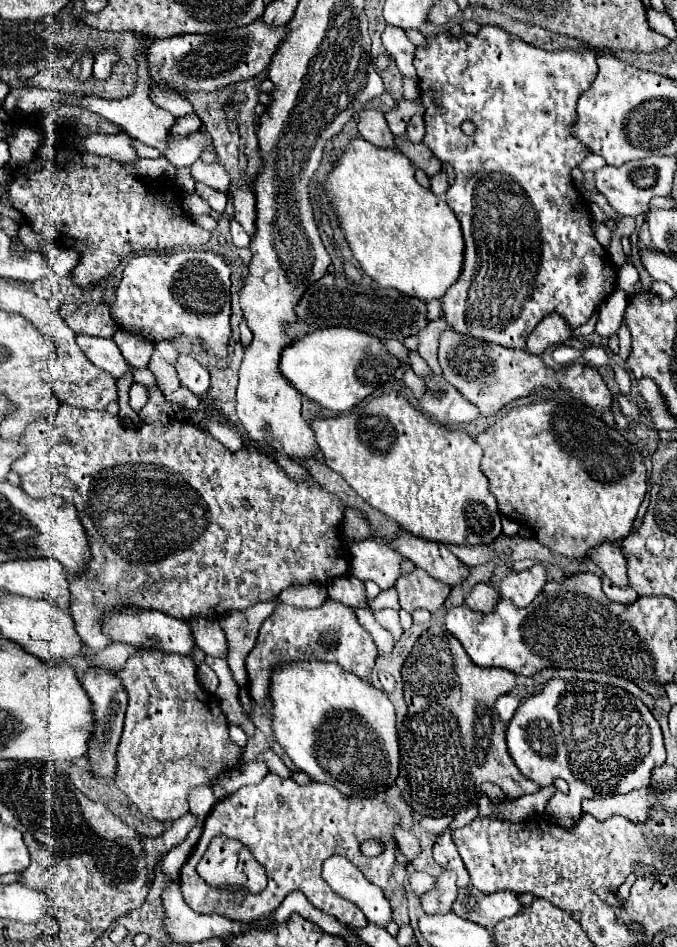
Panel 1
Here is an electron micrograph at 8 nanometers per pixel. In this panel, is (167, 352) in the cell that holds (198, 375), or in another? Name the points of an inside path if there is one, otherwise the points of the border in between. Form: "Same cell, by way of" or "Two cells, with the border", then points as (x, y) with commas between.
Two cells, with the border (179, 354), (176, 368), (179, 372), (180, 382), (196, 394), (196, 396), (201, 397)

